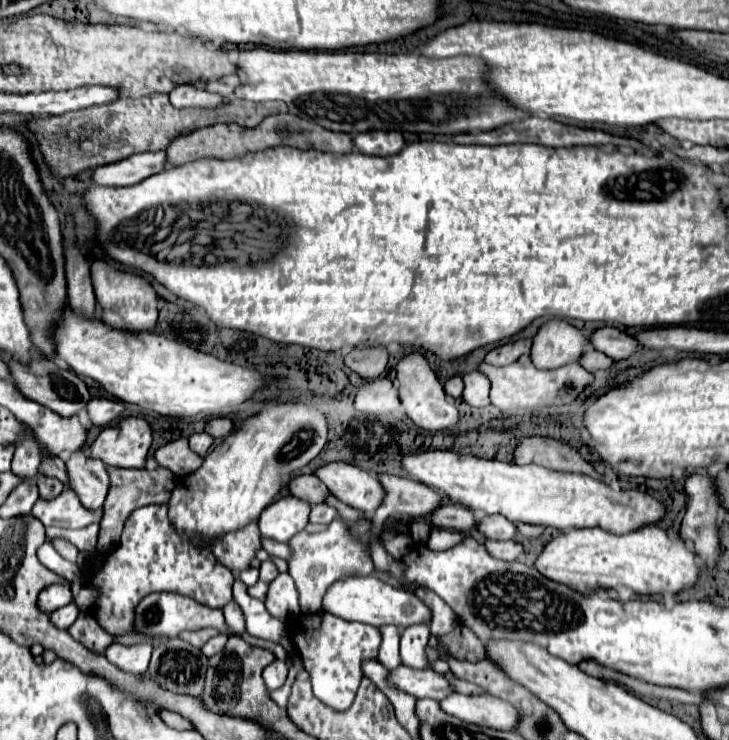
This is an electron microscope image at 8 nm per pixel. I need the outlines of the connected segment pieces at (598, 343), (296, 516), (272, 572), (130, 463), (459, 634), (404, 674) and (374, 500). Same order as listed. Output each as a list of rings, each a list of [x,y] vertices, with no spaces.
[[[606,326],[606,328],[600,328],[596,330],[592,336],[590,336],[590,344],[604,352],[606,356],[610,356],[612,360],[626,360],[626,358],[632,358],[636,352],[642,350],[642,346],[638,346],[636,338],[630,336],[630,334],[624,334],[620,332],[618,328],[612,328],[612,326]]]
[[[286,496],[264,508],[258,526],[264,538],[288,542],[290,538],[304,530],[304,526],[308,524],[308,514],[310,514],[308,502],[298,500],[294,496]]]
[[[272,560],[262,562],[262,566],[260,566],[260,580],[264,580],[264,582],[272,582],[276,576],[278,576],[278,568],[276,568],[276,564],[274,564]]]
[[[126,418],[118,424],[106,426],[100,432],[100,436],[94,440],[94,444],[90,446],[88,456],[98,458],[106,466],[112,466],[112,468],[144,468],[150,444],[152,444],[152,432],[150,432],[148,422],[144,418]]]
[[[456,626],[450,634],[440,636],[440,642],[444,642],[448,646],[448,652],[452,658],[456,660],[482,660],[486,658],[486,652],[480,644],[480,640],[464,626]]]
[[[400,666],[398,670],[392,670],[386,676],[388,684],[394,686],[400,692],[406,692],[414,698],[432,698],[432,700],[442,700],[448,694],[452,694],[452,688],[448,686],[446,678],[432,668],[426,670],[414,670]]]
[[[332,462],[318,468],[314,474],[330,488],[330,492],[334,492],[338,500],[362,510],[364,514],[372,514],[386,496],[386,490],[374,474],[368,474],[352,464]]]

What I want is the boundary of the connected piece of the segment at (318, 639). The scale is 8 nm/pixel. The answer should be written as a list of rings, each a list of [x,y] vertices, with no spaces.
[[[324,614],[320,630],[296,630],[292,632],[294,646],[304,660],[304,668],[310,672],[314,694],[336,710],[346,710],[358,690],[362,678],[362,660],[376,658],[380,646],[380,632],[368,624],[354,624],[332,614]]]

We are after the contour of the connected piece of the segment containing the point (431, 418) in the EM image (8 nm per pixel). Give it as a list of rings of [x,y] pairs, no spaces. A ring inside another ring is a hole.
[[[410,354],[404,360],[400,360],[398,366],[396,366],[396,376],[398,376],[398,382],[400,382],[402,406],[408,414],[408,418],[418,428],[436,434],[436,432],[444,432],[448,428],[454,428],[460,422],[460,412],[454,404],[454,400],[446,396],[440,380],[436,378],[436,374],[432,372],[432,368],[428,366],[428,362],[422,354]]]

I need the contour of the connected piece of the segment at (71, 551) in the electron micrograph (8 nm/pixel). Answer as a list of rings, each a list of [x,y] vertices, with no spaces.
[[[52,540],[52,544],[54,544],[54,548],[66,558],[66,560],[70,560],[70,562],[76,562],[76,556],[78,556],[78,550],[70,544],[70,542],[64,542],[64,540]]]

